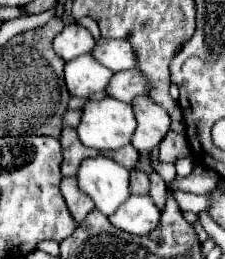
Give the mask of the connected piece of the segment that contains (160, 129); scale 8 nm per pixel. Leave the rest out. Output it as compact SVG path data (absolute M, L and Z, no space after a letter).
M139 98L139 102L133 102L133 110L137 116L137 130L131 144L141 154L151 152L171 130L171 118L167 110L163 110L151 98Z

